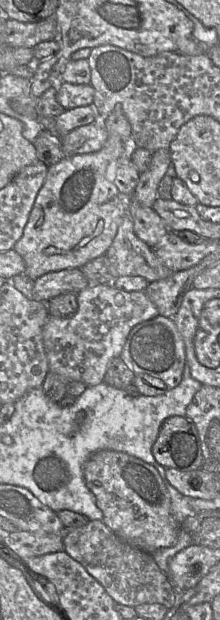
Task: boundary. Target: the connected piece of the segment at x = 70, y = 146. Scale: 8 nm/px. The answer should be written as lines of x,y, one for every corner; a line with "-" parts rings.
97,120
60,137
65,157
71,157
99,151
106,143
108,135
103,120

